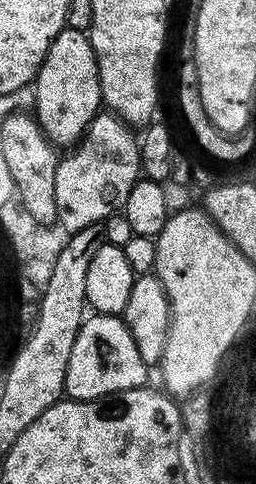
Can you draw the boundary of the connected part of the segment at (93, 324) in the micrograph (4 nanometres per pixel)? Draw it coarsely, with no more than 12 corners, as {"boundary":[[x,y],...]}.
{"boundary":[[84,317],[65,394],[81,402],[146,387],[122,317]]}

